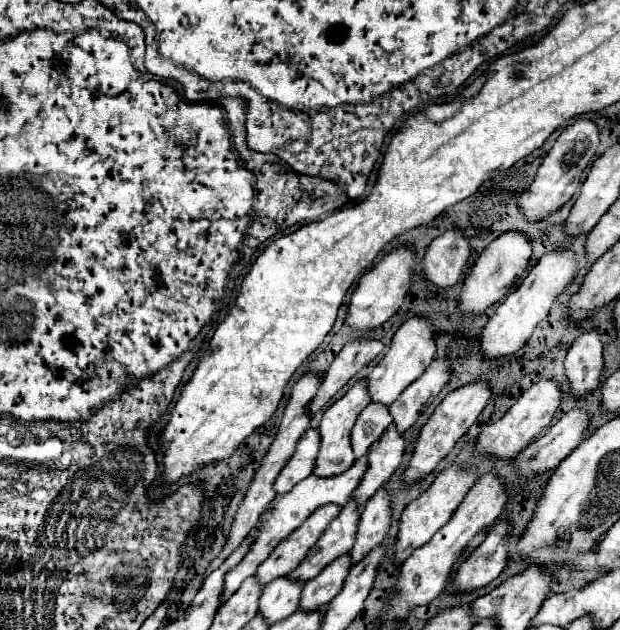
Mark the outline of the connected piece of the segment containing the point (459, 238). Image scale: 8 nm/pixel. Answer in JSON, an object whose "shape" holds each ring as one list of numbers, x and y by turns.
{"shape":[[449,230,435,238,423,258,423,278,437,288,437,292,459,282,461,272,469,262,469,238,461,230]]}

